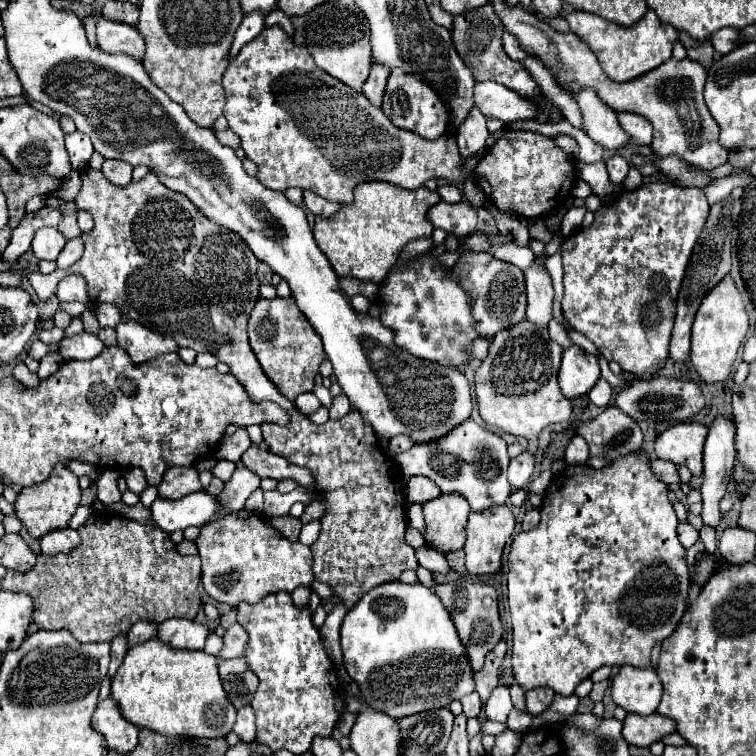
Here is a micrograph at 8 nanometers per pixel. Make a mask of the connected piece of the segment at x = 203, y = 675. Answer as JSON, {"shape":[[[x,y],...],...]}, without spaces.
{"shape":[[[149,640],[129,648],[123,664],[111,680],[111,698],[117,702],[121,714],[137,728],[149,728],[163,736],[191,736],[191,738],[221,738],[235,724],[235,708],[227,700],[217,674],[217,658],[203,650],[173,650],[161,640]]]}

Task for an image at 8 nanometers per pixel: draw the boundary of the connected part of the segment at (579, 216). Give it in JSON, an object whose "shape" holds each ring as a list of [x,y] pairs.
{"shape":[[[585,206],[583,208],[571,208],[567,214],[565,214],[565,218],[563,218],[563,222],[561,222],[561,232],[563,232],[563,236],[571,236],[573,232],[577,232],[579,228],[581,228],[581,220],[583,220],[583,216],[585,216]]]}

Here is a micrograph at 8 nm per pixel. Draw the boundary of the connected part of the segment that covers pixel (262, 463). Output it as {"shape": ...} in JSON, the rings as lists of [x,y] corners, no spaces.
{"shape":[[[251,446],[243,456],[241,462],[245,468],[249,468],[253,474],[257,474],[259,478],[275,478],[275,480],[283,480],[283,478],[293,478],[299,484],[307,486],[307,488],[315,488],[313,484],[313,476],[311,472],[307,472],[305,468],[293,466],[289,464],[283,456],[277,456],[269,450]]]}

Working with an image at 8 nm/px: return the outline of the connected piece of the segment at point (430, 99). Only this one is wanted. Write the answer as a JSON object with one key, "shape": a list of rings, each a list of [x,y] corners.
{"shape":[[[405,72],[389,74],[389,84],[385,88],[381,110],[397,128],[411,130],[411,132],[419,134],[421,138],[433,140],[447,132],[447,124],[449,124],[447,108],[443,108],[439,96],[435,96],[435,92],[431,92],[431,86],[423,84],[421,80],[415,80],[415,76],[407,76]]]}

